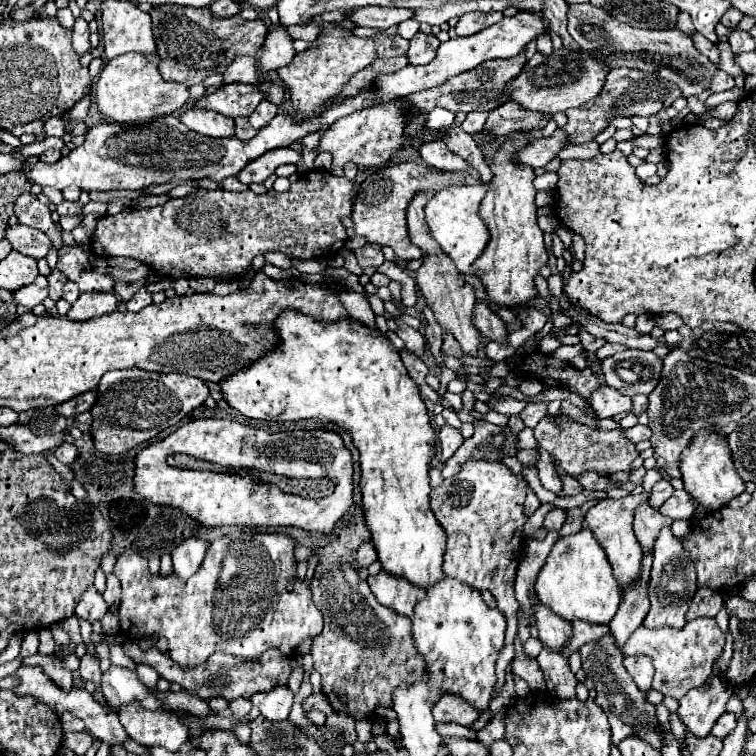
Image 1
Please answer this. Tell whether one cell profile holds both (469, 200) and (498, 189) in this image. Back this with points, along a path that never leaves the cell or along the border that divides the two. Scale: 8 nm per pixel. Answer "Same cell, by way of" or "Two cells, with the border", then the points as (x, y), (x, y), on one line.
Two cells, with the border (482, 254), (483, 250), (486, 250), (486, 245), (488, 245), (491, 237), (490, 230), (479, 212), (480, 205), (488, 192), (488, 185)

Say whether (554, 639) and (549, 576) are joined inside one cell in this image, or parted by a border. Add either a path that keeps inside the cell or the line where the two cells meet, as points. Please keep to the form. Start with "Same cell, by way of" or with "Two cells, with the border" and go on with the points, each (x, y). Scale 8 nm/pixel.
Two cells, with the border (537, 598), (544, 605), (547, 605), (556, 615), (558, 615), (558, 617), (561, 617), (562, 619), (571, 622)

